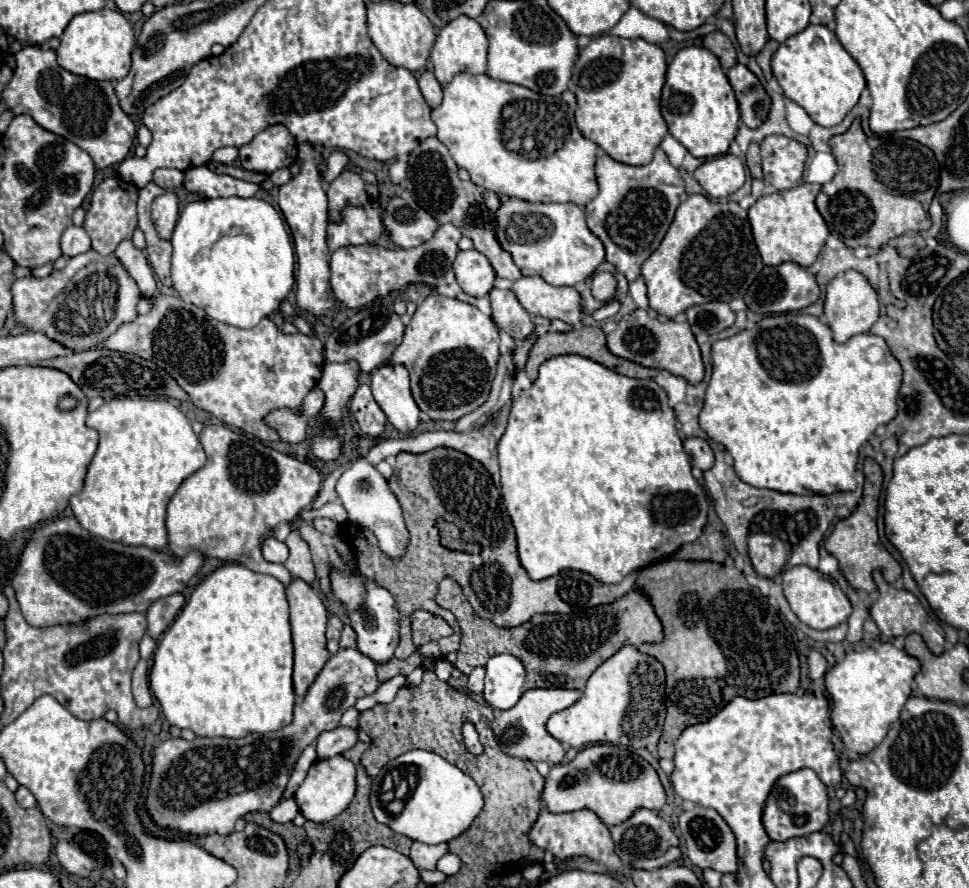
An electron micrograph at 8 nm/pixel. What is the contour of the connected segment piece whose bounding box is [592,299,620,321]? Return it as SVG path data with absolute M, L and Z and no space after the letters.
M610 299L610 301L604 303L596 313L592 313L592 317L594 317L596 321L604 321L604 319L608 319L608 317L614 317L614 315L618 313L618 309L620 309L620 303L618 303L616 299Z

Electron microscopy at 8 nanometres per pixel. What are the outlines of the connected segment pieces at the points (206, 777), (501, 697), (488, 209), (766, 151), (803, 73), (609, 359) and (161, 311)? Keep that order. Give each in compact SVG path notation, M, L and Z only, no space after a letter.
M340 649L336 655L328 659L308 693L296 701L294 707L294 721L278 731L260 735L246 735L242 739L226 739L226 737L196 737L194 741L184 739L166 739L152 751L152 775L148 783L146 793L146 811L152 819L152 823L160 829L172 829L180 831L184 835L208 835L208 833L220 833L230 835L234 831L234 823L244 817L246 813L264 811L268 813L280 799L286 787L286 781L302 755L302 751L324 731L336 729L340 723L340 717L346 709L350 709L356 699L374 693L378 687L376 679L376 663L362 655L358 649Z
M494 655L486 665L486 681L482 697L484 701L498 709L510 709L518 703L522 695L522 685L526 679L524 665L512 655Z
M436 137L422 141L410 153L404 187L416 195L418 205L424 207L438 223L452 223L462 231L462 235L470 237L474 241L474 249L488 257L498 277L510 281L522 277L520 269L512 261L512 255L502 249L500 241L496 241L496 209L500 207L500 197L480 185L474 185L472 181L462 181L458 177L458 165Z
M768 135L760 145L764 181L776 189L794 187L804 171L808 149L796 139L784 135Z
M808 25L802 33L786 39L772 55L770 65L784 95L798 103L812 121L822 127L838 125L858 103L858 97L866 87L860 65L826 25Z
M582 327L582 329L570 331L570 333L554 333L554 331L548 331L548 333L540 335L536 339L534 347L530 349L528 363L526 363L526 375L530 377L530 381L534 381L536 375L538 375L538 367L546 359L550 359L554 355L570 355L570 353L580 355L580 357L588 357L588 359L592 359L592 361L596 361L596 363L600 363L600 365L604 365L604 367L608 367L608 369L612 369L612 371L616 371L620 375L634 377L634 379L652 379L658 373L656 369L648 369L648 367L642 367L642 365L636 365L632 361L626 361L626 359L620 359L620 357L612 355L608 351L608 347L606 347L606 335L604 335L602 329L598 329L598 327Z
M162 295L156 299L148 315L140 315L136 321L122 325L112 337L104 341L104 347L120 353L134 353L138 357L154 361L178 381L178 385L190 395L196 407L210 411L222 423L252 433L262 441L278 441L276 431L264 423L264 415L282 407L298 411L308 391L320 381L324 365L324 345L314 335L284 335L270 319L262 319L252 329L230 327L208 317L200 307L184 303L180 297L172 295Z

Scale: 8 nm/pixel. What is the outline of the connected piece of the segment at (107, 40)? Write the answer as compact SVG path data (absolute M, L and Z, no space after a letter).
M100 9L76 15L64 29L56 53L60 67L74 75L82 75L94 81L120 81L130 71L132 47L134 47L134 31L128 19L120 15L120 11Z

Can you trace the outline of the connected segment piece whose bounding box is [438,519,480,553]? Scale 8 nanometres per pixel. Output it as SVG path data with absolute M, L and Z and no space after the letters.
M440 519L438 527L440 527L440 541L444 547L456 549L456 551L466 551L466 553L480 553L480 545L472 543L472 541L464 541L460 531L456 529L456 525Z

